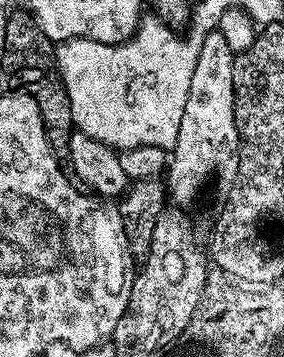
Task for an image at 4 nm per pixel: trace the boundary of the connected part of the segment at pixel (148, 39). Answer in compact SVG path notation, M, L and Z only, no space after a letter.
M144 16L140 19L140 27L125 42L102 44L89 38L71 38L69 42L59 43L54 50L54 66L60 69L59 81L68 93L73 127L117 152L143 146L171 151L178 140L178 127L182 125L182 112L186 109L186 96L200 51L195 37L184 39L176 34L179 33L161 18Z

